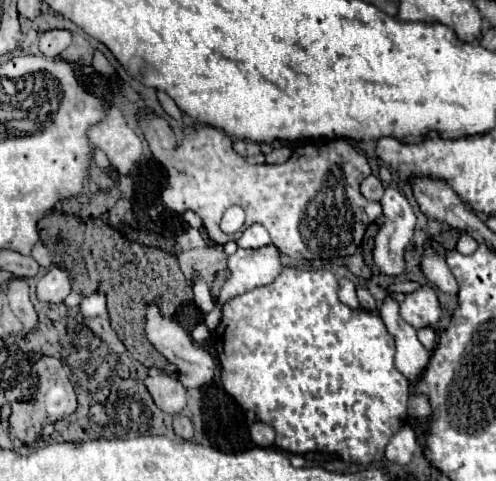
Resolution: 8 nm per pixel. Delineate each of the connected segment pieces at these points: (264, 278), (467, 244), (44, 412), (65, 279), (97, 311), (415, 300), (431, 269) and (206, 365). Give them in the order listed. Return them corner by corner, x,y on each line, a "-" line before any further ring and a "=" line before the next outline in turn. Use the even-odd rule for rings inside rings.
264,245
260,249
238,249
228,257
228,269
230,279
226,279
216,307
204,317
204,323
210,331
220,323
220,309
230,297
256,289
260,285
270,285
280,275
280,251
274,245
=
462,233
460,239
458,239
458,245
456,245
456,251
462,253
462,255
470,255
476,251
476,239
470,237
468,233
=
42,357
40,361
34,363
32,369
40,375
40,391
36,395
36,403
14,403
12,405
12,415
10,415
10,437
22,441
28,447
36,445
44,425
66,419
70,413
74,413
74,401
76,401
74,387
68,379
66,369
60,363
60,359
=
52,265
46,273
38,277
36,295
44,303
62,303
70,295
70,291
72,291
72,275
58,265
=
92,293
88,297
84,297
84,301
80,303
80,311
84,317
96,317
96,315
104,315
106,313
106,299
102,293
=
420,287
412,293
406,293
406,299
400,303
400,315
414,329
438,323
442,307
436,291
432,287
=
426,249
422,255
422,271
424,275
444,293
458,295
458,283
454,275
450,273
446,261
442,255
438,255
434,249
=
148,303
146,307
146,337
148,341
170,361
176,365
178,373
182,377
188,377
188,379
182,379
184,387
202,387
206,383
212,381
214,377
214,371
216,371
216,363
214,363
214,357
200,345
192,343
191,335
174,319
170,317
164,317
160,307
156,303

